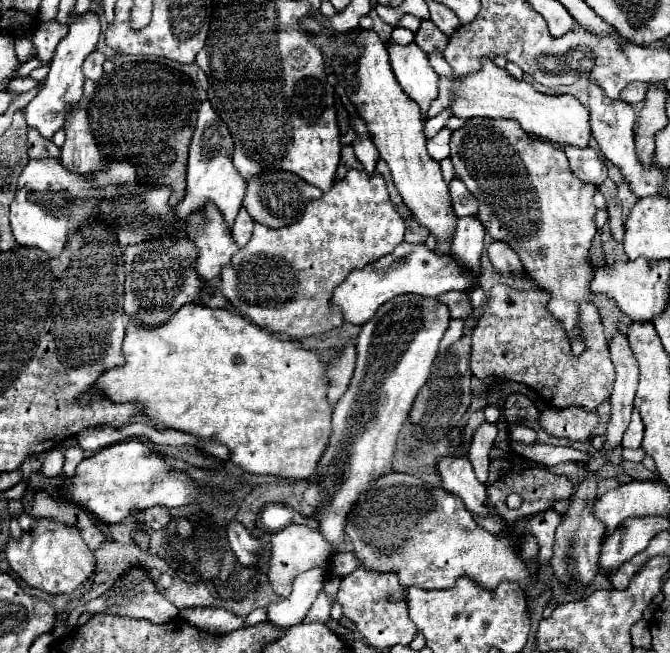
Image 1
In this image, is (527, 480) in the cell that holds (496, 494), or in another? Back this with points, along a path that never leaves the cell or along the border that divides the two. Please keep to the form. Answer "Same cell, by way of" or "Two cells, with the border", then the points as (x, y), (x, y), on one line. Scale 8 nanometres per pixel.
Same cell, by way of (504, 493)

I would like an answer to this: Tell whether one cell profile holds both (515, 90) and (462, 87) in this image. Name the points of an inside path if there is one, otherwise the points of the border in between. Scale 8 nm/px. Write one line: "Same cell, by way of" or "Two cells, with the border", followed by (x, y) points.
Same cell, by way of (489, 92)

